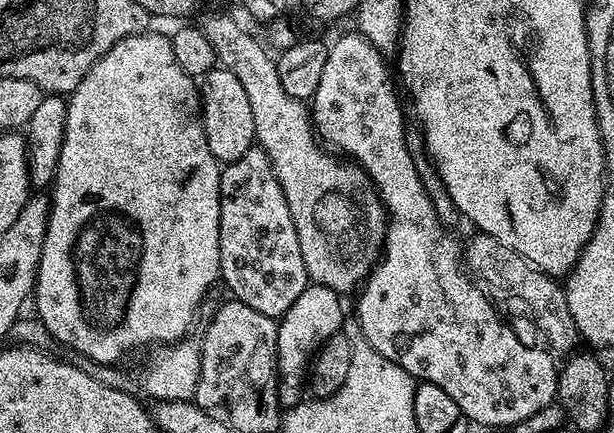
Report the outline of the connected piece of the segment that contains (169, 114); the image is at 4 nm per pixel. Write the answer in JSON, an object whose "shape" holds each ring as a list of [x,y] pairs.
{"shape":[[[146,29],[138,35],[131,37],[123,37],[123,41],[119,41],[115,45],[111,45],[111,49],[107,49],[107,53],[103,53],[103,57],[99,57],[95,61],[95,65],[85,74],[79,81],[79,85],[68,96],[67,102],[67,129],[63,133],[63,149],[59,153],[59,165],[57,173],[53,177],[51,184],[51,198],[49,201],[49,220],[47,221],[47,233],[43,237],[43,253],[39,257],[39,269],[37,270],[37,285],[33,288],[32,298],[37,299],[36,318],[40,319],[43,325],[49,330],[50,337],[57,343],[61,342],[63,346],[70,347],[70,352],[84,352],[84,359],[90,359],[91,362],[99,364],[117,365],[120,359],[128,357],[132,351],[137,351],[140,347],[152,348],[154,345],[175,343],[178,340],[186,338],[190,334],[189,326],[193,323],[193,318],[197,315],[197,310],[201,307],[201,302],[205,299],[205,294],[216,284],[221,278],[221,254],[219,253],[219,225],[221,224],[221,190],[219,189],[219,181],[221,180],[222,164],[212,155],[210,146],[207,143],[207,137],[204,133],[204,121],[202,119],[202,105],[199,94],[198,84],[195,82],[194,76],[183,73],[183,69],[179,69],[179,61],[175,61],[175,53],[171,49],[171,38],[168,34],[160,35],[154,29]]]}

